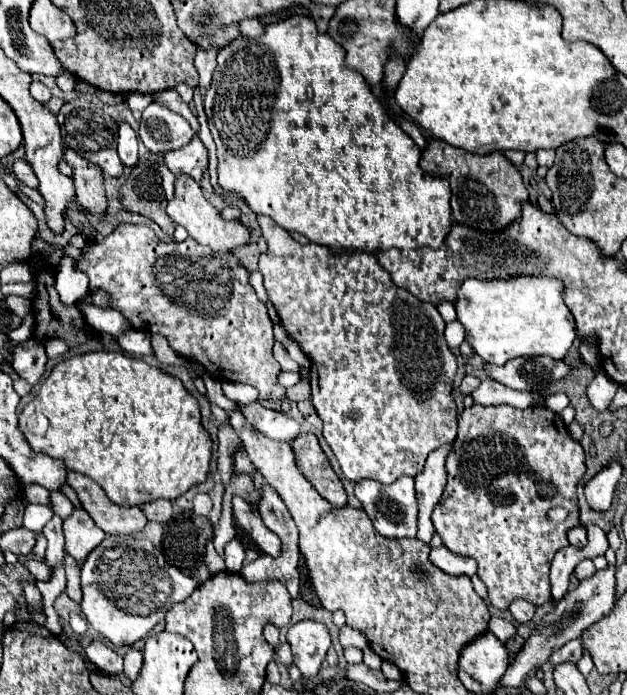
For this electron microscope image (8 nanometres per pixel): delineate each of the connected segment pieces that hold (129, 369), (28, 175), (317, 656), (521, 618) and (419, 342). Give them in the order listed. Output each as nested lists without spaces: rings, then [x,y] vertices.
[[[88,352],[54,366],[38,396],[22,410],[18,428],[34,452],[46,452],[66,462],[68,470],[92,478],[118,506],[142,506],[166,498],[176,500],[208,476],[212,440],[200,424],[200,408],[182,382],[156,366],[120,352]]]
[[[16,160],[14,162],[14,176],[16,180],[20,180],[22,184],[26,184],[28,188],[38,188],[38,178],[34,178],[34,172],[30,170],[26,160]]]
[[[302,620],[290,626],[286,640],[292,648],[294,664],[300,668],[304,678],[314,678],[330,648],[328,628],[314,620]]]
[[[514,600],[510,604],[510,612],[516,622],[528,622],[528,620],[532,620],[536,606],[530,606],[530,602],[526,602],[526,600]]]
[[[258,216],[260,222],[260,230],[264,240],[268,242],[268,252],[260,256],[260,264],[258,270],[264,278],[264,288],[268,292],[270,302],[276,306],[278,316],[282,320],[282,326],[286,328],[286,332],[290,334],[290,338],[294,338],[300,348],[306,352],[306,356],[310,358],[310,386],[312,386],[312,404],[320,416],[320,420],[324,422],[324,438],[328,442],[328,446],[332,448],[334,456],[338,458],[338,464],[342,468],[342,474],[346,480],[358,482],[364,478],[372,478],[378,480],[382,484],[392,484],[394,480],[398,480],[400,476],[416,476],[422,472],[426,456],[444,446],[454,442],[456,438],[456,420],[458,420],[458,412],[456,412],[456,402],[452,398],[452,382],[456,376],[456,358],[450,352],[446,338],[444,338],[444,320],[438,314],[434,304],[422,302],[420,298],[414,298],[414,294],[402,290],[400,286],[394,286],[394,282],[390,282],[390,274],[386,274],[386,270],[382,270],[378,258],[374,258],[374,254],[362,254],[362,252],[352,252],[352,254],[330,254],[330,250],[318,246],[318,244],[298,244],[296,240],[290,238],[290,234],[280,228],[274,220],[266,218],[266,216]]]

